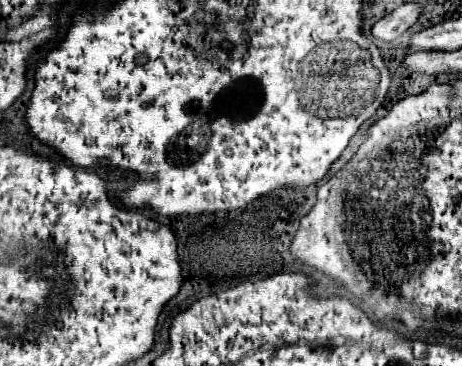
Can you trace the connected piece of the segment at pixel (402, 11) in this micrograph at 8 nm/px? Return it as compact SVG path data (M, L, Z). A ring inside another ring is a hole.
M407 2L407 4L399 6L397 10L393 10L391 14L377 20L371 28L371 36L379 38L383 42L393 42L407 28L411 28L417 18L419 18L419 6L413 2Z

